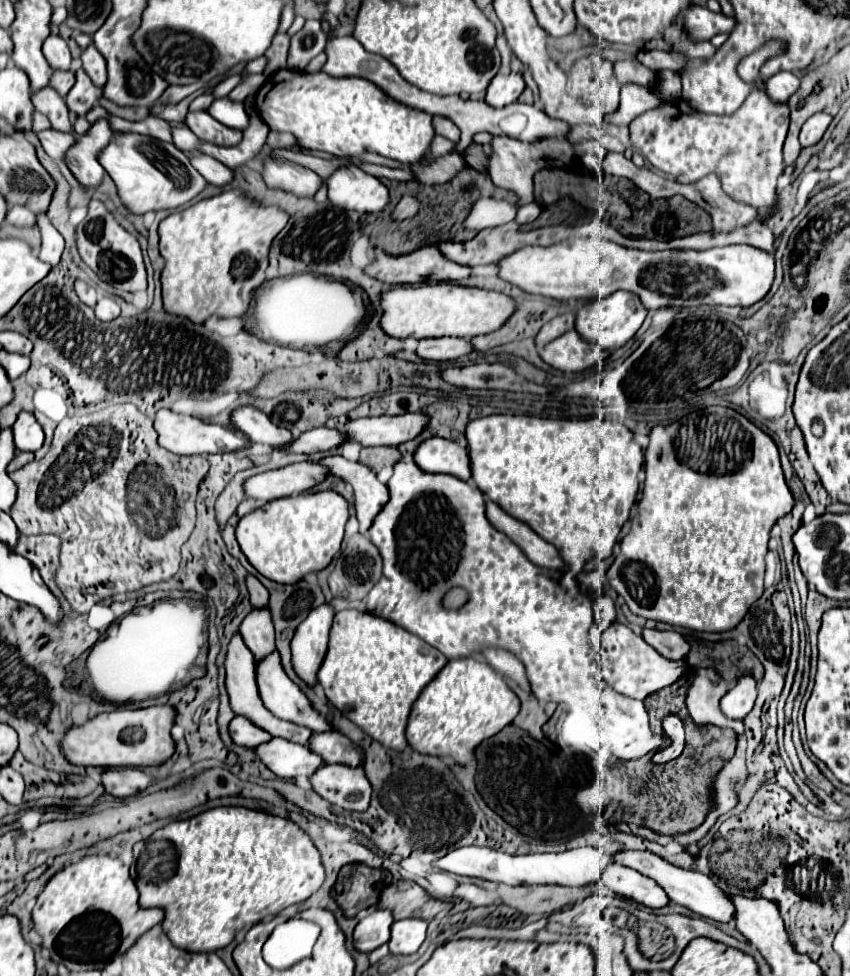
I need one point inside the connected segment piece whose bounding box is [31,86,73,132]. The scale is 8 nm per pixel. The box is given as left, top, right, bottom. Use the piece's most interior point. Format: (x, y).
(47, 101)

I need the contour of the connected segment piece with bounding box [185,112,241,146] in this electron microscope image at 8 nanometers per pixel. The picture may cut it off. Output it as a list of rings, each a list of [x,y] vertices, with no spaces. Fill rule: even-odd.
[[[189,112],[187,118],[185,118],[185,124],[201,140],[207,140],[207,142],[217,144],[217,146],[235,146],[237,144],[237,138],[241,134],[237,130],[231,130],[231,128],[219,124],[207,112]]]

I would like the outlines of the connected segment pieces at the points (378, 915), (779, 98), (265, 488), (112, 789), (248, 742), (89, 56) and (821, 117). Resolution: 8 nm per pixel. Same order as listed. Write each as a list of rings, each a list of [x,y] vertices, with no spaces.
[[[377,908],[375,912],[359,920],[359,924],[355,926],[355,934],[353,934],[355,948],[359,952],[373,952],[375,948],[379,948],[389,940],[391,924],[393,924],[391,910]]]
[[[779,72],[771,76],[767,82],[767,94],[775,102],[787,102],[789,96],[799,88],[799,78],[793,76],[791,72]]]
[[[299,462],[285,468],[269,470],[249,478],[243,486],[245,498],[253,498],[259,504],[265,504],[275,498],[303,494],[315,484],[323,482],[329,472],[319,462]]]
[[[111,768],[103,774],[103,786],[109,794],[117,798],[129,798],[139,794],[141,790],[147,790],[153,784],[153,778],[137,768]]]
[[[235,716],[229,724],[229,734],[233,738],[235,744],[239,746],[245,746],[245,748],[251,748],[255,750],[259,744],[265,744],[271,740],[271,734],[253,726],[247,718],[241,718],[241,716]]]
[[[89,44],[83,50],[81,60],[83,60],[83,70],[93,80],[93,84],[103,88],[103,84],[107,82],[107,70],[105,70],[105,58],[99,54],[99,50],[93,44]]]
[[[825,112],[813,114],[813,116],[803,124],[803,128],[801,128],[801,136],[799,136],[801,146],[813,146],[813,144],[817,144],[817,142],[823,138],[825,130],[829,128],[831,120],[833,120],[833,116],[825,114]]]

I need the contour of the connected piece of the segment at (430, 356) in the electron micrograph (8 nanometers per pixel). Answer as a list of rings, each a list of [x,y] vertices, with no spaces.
[[[427,338],[419,340],[417,356],[425,360],[455,360],[471,352],[471,344],[465,338]]]

